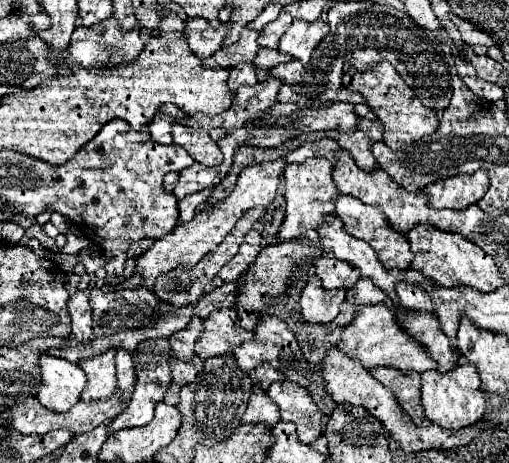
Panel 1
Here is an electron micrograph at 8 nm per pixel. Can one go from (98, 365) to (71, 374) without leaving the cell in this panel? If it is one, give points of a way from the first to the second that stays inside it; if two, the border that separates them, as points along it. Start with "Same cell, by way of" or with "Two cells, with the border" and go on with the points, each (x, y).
Two cells, with the border (77, 363), (77, 366), (79, 366), (79, 368), (82, 368), (83, 372), (87, 375), (87, 385), (85, 386), (83, 393), (81, 394), (80, 401)

